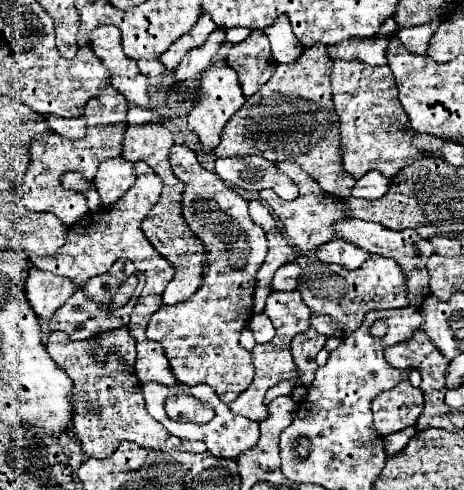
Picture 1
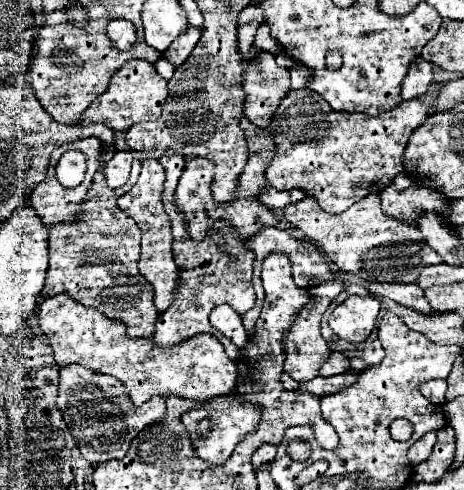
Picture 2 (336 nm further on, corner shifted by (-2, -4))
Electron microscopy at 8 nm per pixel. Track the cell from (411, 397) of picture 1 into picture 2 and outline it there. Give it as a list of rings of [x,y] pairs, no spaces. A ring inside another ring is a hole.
[[[436,432],[424,434],[424,438],[416,440],[414,446],[408,450],[408,460],[410,460],[410,464],[412,464],[412,466],[418,466],[420,462],[428,460],[430,454],[432,454],[434,444],[436,444]]]

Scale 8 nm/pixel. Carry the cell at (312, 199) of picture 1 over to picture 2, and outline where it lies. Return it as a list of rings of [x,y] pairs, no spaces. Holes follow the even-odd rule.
[[[368,194],[360,202],[352,204],[344,214],[324,214],[318,202],[310,196],[298,202],[296,206],[288,206],[282,210],[284,218],[300,228],[312,242],[342,270],[352,272],[366,282],[400,282],[414,284],[422,272],[422,268],[440,264],[444,258],[432,250],[422,232],[412,222],[402,222],[398,218],[386,216],[380,208],[380,196]]]

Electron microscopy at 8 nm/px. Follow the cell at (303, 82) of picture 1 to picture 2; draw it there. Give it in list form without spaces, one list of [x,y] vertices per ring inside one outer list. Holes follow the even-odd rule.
[[[308,88],[292,90],[282,102],[282,118],[274,118],[270,124],[276,138],[276,158],[272,158],[268,166],[266,180],[276,190],[302,190],[308,192],[320,208],[328,214],[340,214],[348,210],[354,202],[362,200],[368,194],[380,194],[392,180],[404,172],[404,148],[410,140],[410,134],[426,120],[426,104],[422,100],[406,100],[396,110],[388,110],[388,114],[378,114],[376,118],[368,118],[366,114],[344,114],[336,112],[324,102],[324,98],[316,96]]]

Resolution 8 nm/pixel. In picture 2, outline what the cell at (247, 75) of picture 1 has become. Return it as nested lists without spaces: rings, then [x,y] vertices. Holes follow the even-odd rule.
[[[258,52],[250,64],[246,64],[244,72],[244,92],[248,92],[248,100],[244,104],[244,114],[250,122],[254,122],[258,128],[268,128],[276,108],[280,106],[282,98],[288,96],[290,92],[290,72],[286,68],[278,68],[276,60],[268,52]]]

